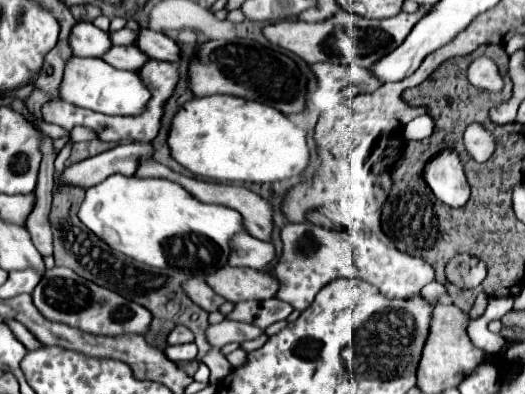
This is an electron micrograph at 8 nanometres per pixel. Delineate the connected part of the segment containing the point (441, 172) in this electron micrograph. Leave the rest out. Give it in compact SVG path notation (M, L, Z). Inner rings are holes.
M443 150L425 166L425 182L433 194L451 208L461 208L469 200L469 184L455 150Z

